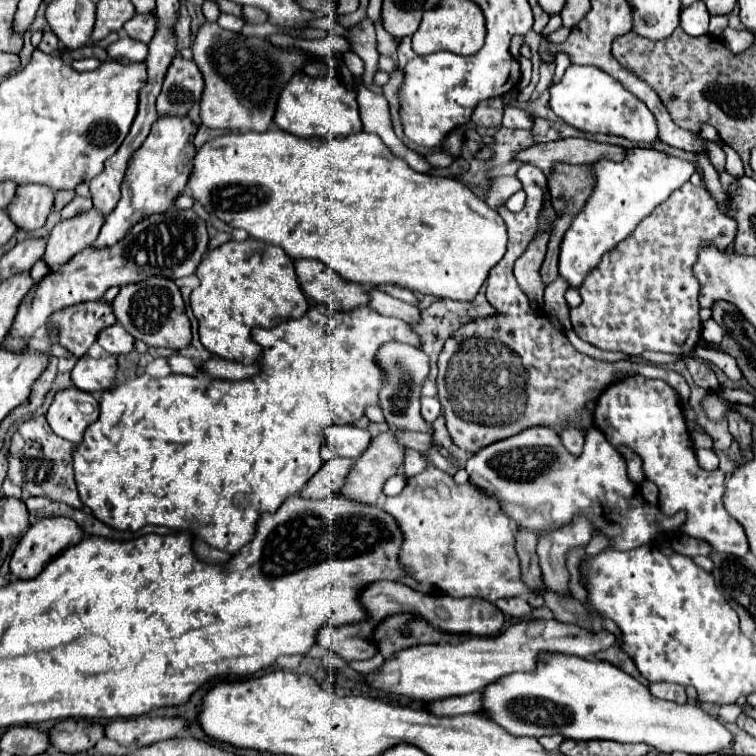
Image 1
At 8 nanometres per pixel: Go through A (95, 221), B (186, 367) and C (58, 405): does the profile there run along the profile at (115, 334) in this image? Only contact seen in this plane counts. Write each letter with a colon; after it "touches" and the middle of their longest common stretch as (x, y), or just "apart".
A: apart
B: apart
C: apart

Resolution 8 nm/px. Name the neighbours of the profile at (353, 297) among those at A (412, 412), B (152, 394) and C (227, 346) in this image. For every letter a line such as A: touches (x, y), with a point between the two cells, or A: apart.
A: apart
B: touches (333, 308)
C: touches (298, 281)

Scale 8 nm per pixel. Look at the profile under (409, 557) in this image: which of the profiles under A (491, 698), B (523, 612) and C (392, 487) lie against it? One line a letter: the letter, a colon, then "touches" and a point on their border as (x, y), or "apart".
A: apart
B: touches (517, 596)
C: touches (400, 493)

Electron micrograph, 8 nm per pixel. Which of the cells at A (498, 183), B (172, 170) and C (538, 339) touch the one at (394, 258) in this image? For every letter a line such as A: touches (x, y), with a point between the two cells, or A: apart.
A: touches (489, 206)
B: touches (192, 170)
C: touches (505, 246)

